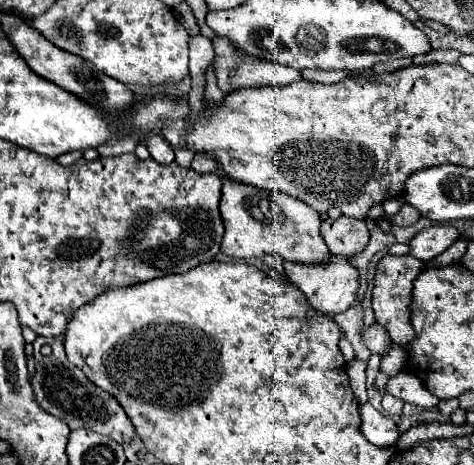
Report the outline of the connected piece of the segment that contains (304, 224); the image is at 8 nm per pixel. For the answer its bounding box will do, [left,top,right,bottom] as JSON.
[220,179,330,265]

